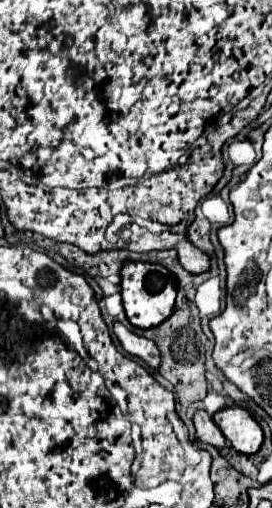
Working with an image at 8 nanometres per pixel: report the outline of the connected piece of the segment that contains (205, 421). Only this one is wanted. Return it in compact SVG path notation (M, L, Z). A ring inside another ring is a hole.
M197 410L195 416L193 416L193 422L195 422L195 428L197 428L197 440L213 444L215 448L225 446L225 438L223 438L221 430L217 428L213 418L205 410Z

